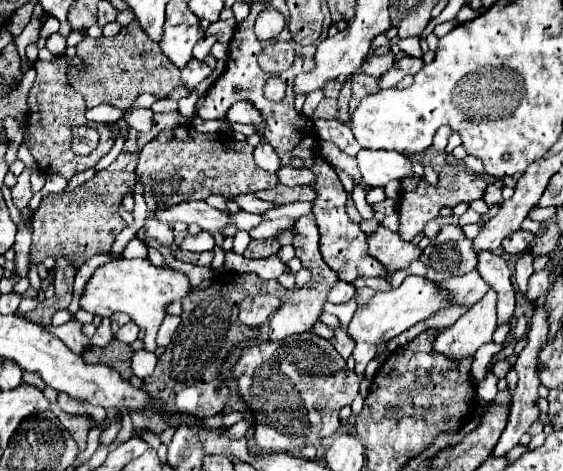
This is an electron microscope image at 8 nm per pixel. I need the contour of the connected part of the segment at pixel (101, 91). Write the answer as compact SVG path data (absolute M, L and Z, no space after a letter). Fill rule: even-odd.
M137 21L123 27L111 39L85 37L77 45L77 55L83 59L83 63L87 65L89 71L69 77L69 85L83 95L87 107L97 107L101 103L109 103L109 105L127 109L141 93L153 93L159 99L165 99L171 89L181 87L179 69L175 69L175 65L171 65L171 61L167 61L165 53L159 49L159 45L155 41L151 41L147 37L147 33L143 33L143 29L139 27ZM111 55L115 55L119 61L111 61Z

